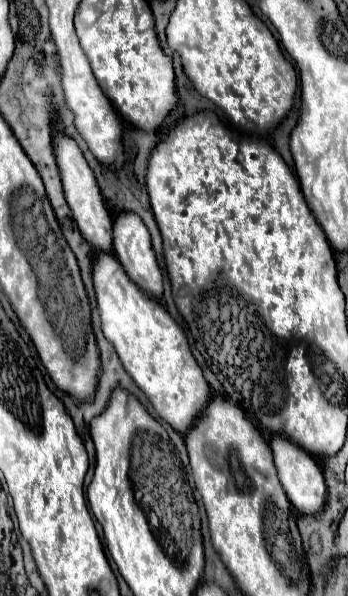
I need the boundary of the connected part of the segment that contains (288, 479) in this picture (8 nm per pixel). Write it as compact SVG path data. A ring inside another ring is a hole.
M274 437L270 447L272 447L276 469L278 469L278 479L292 507L302 515L318 515L326 503L326 483L324 483L324 475L320 467L316 465L316 461L304 449L300 449L298 445L294 445L292 441L284 437Z

